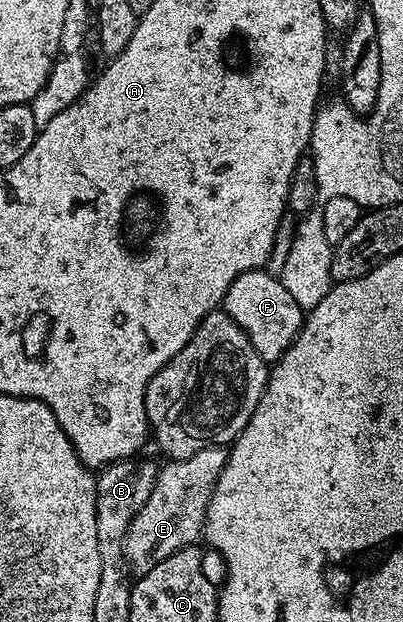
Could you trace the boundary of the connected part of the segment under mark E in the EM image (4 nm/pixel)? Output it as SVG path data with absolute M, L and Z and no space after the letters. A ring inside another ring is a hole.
M208 446L190 458L166 461L166 466L158 469L155 488L151 488L147 504L143 504L129 525L126 538L127 562L134 575L145 574L155 568L155 564L167 560L167 556L179 552L184 546L194 545L202 537L207 508L225 467L226 457L226 447Z

